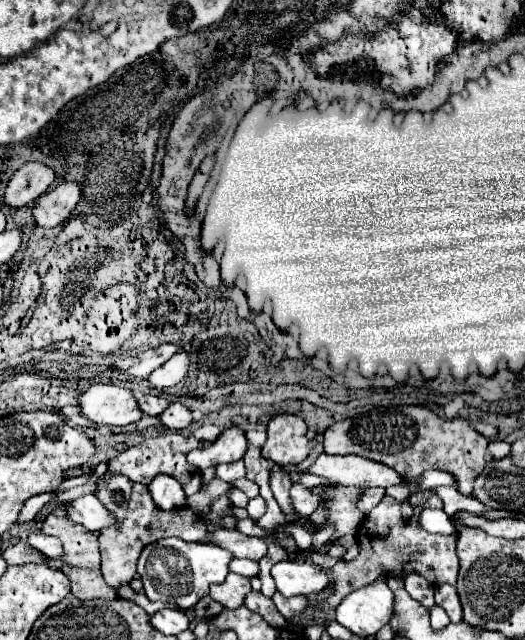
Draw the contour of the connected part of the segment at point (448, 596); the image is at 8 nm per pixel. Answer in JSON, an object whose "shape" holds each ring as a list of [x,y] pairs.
{"shape":[[[450,584],[436,586],[436,604],[448,612],[452,622],[462,620],[462,606],[460,606],[460,600],[458,600],[454,586],[450,586]]]}

